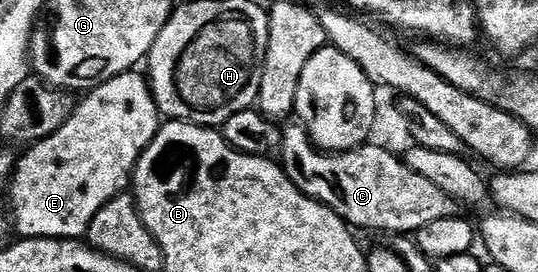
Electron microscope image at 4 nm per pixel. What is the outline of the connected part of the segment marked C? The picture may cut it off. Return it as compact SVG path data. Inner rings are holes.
M293 124L282 133L280 155L278 154L280 167L286 173L286 177L290 179L291 184L300 192L312 200L326 205L332 212L342 217L351 228L412 235L424 225L457 214L457 200L452 199L442 189L438 189L436 185L431 184L426 177L414 173L397 154L370 144L361 144L350 151L323 153L315 147L315 144L307 135L307 128L303 124Z

